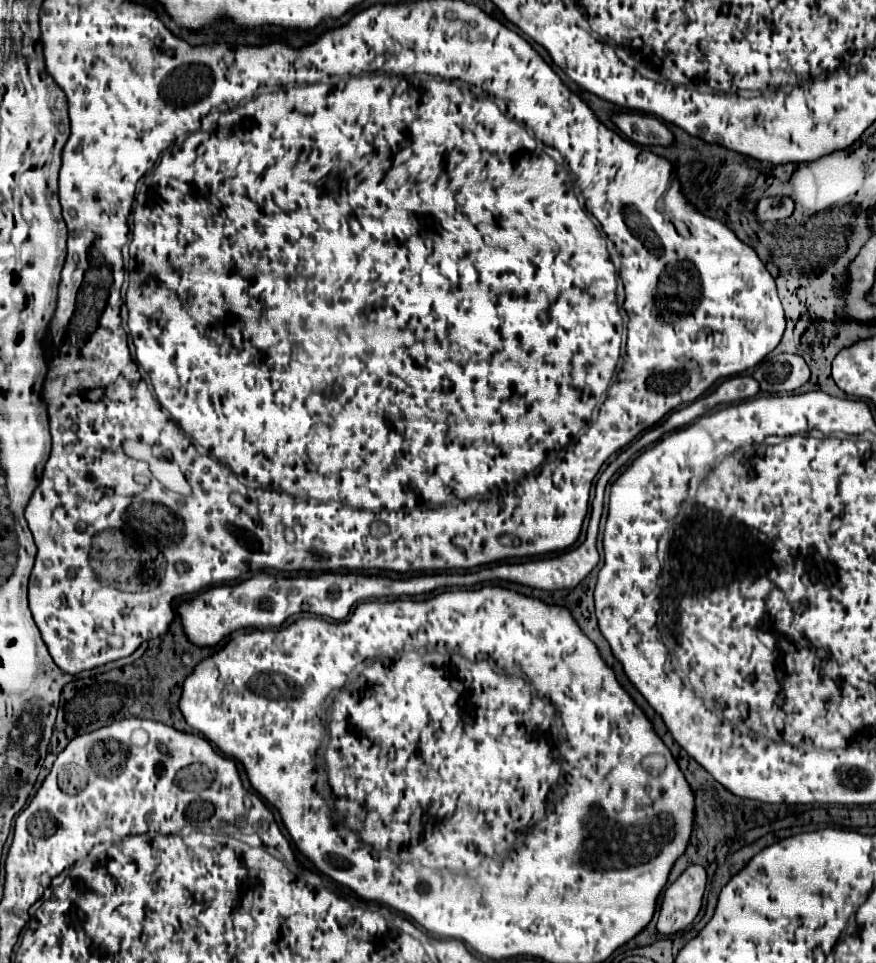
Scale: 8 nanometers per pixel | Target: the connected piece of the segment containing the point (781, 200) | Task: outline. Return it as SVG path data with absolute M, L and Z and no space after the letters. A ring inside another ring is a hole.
M768 197L762 199L756 207L760 221L778 221L790 217L794 211L794 201L790 197Z

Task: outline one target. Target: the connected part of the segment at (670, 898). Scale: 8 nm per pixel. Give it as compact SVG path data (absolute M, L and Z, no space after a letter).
M690 865L664 893L656 929L664 935L678 933L692 925L702 909L708 875L702 865Z

